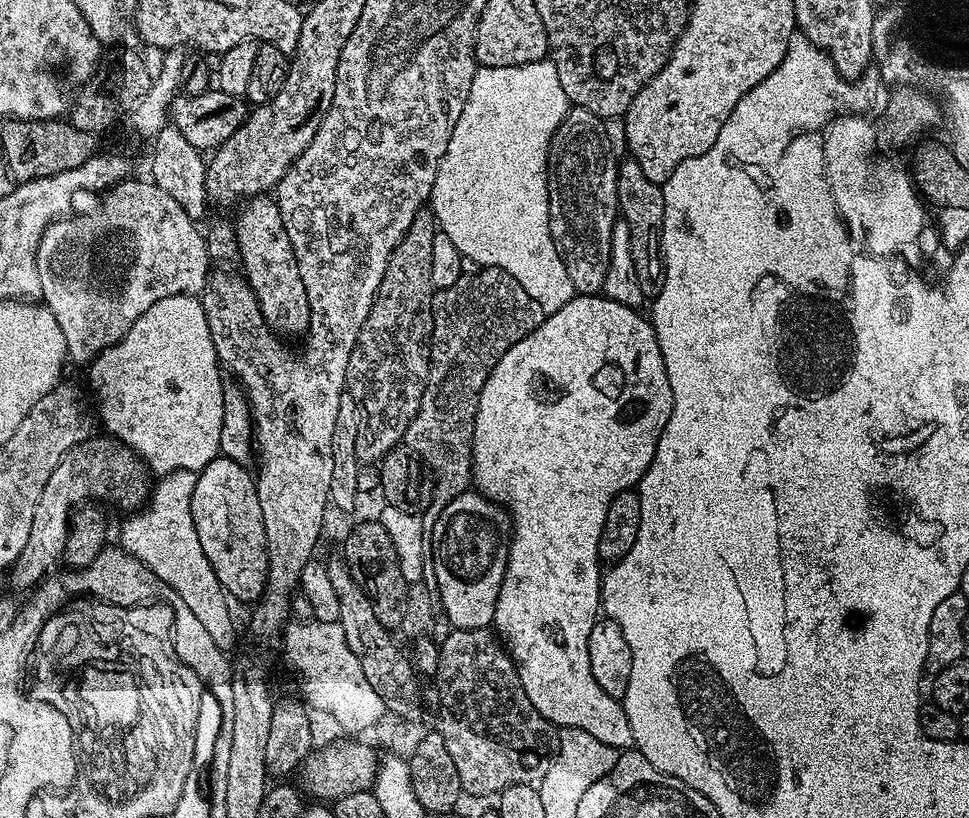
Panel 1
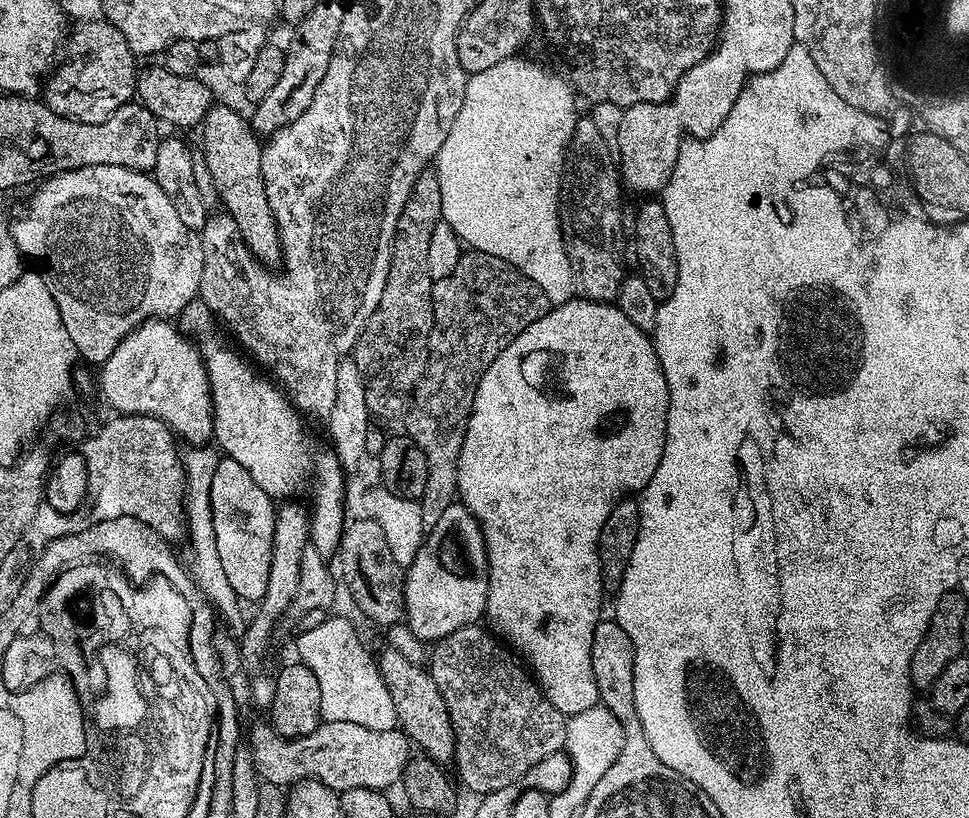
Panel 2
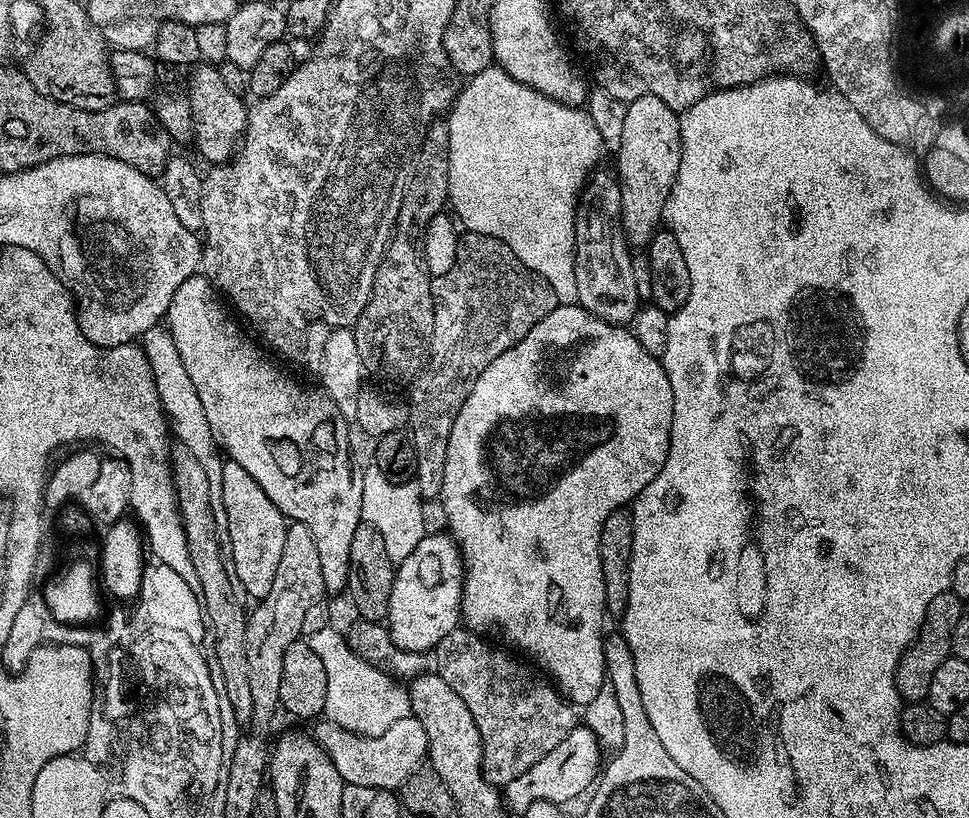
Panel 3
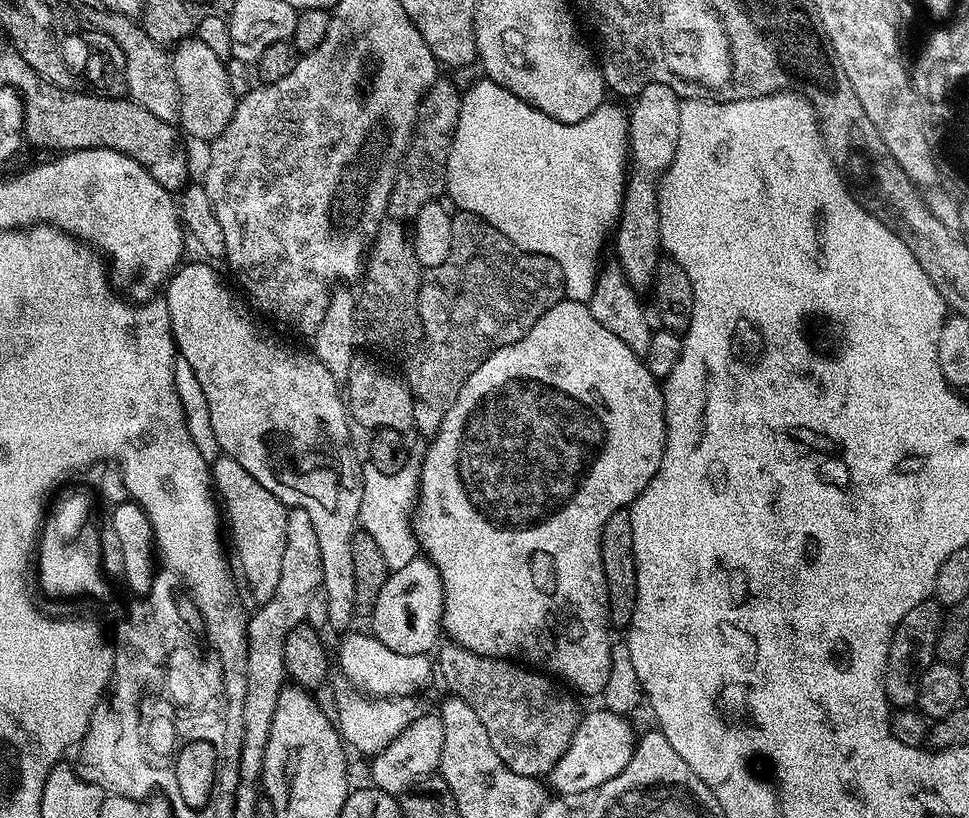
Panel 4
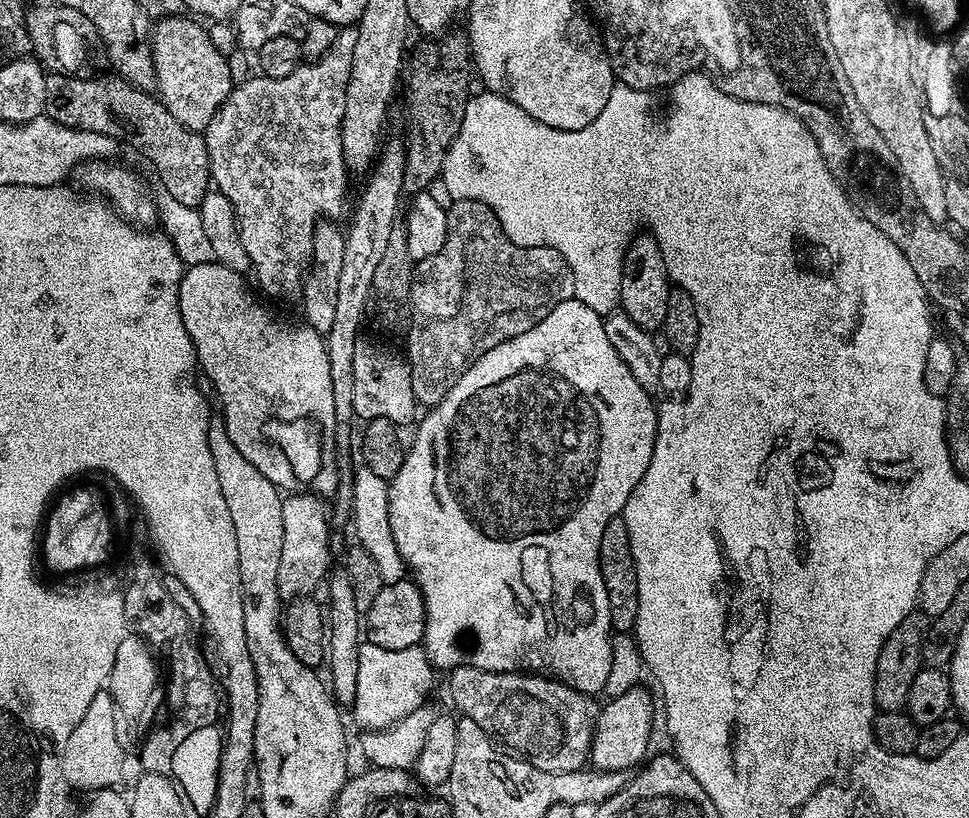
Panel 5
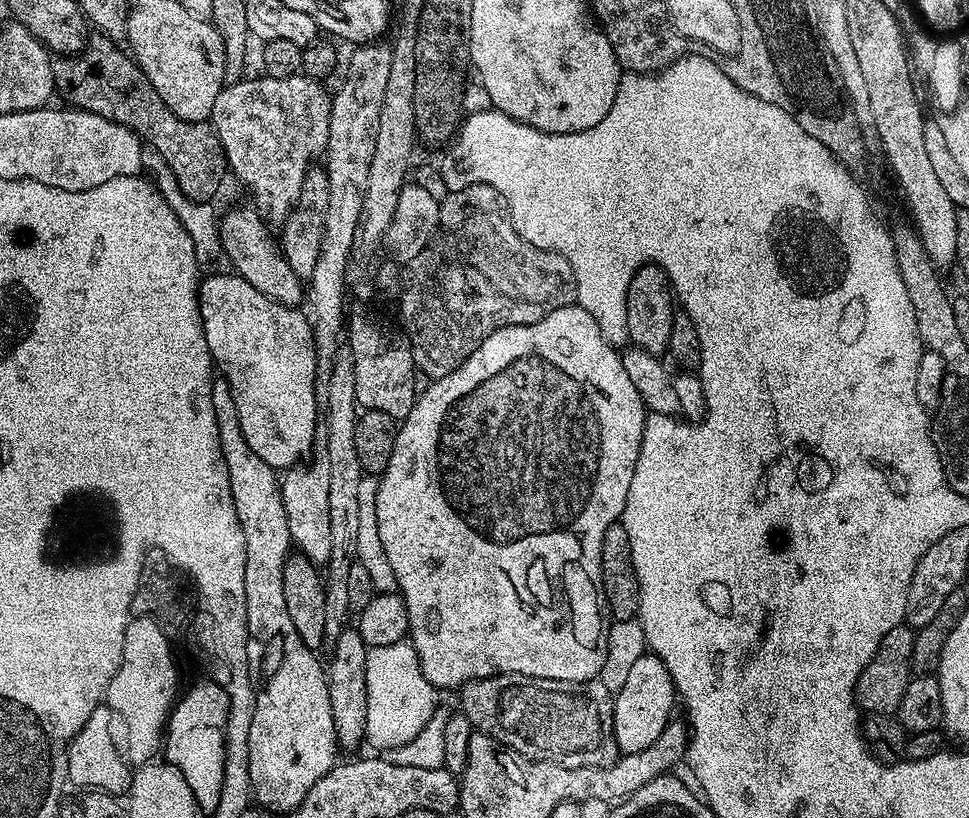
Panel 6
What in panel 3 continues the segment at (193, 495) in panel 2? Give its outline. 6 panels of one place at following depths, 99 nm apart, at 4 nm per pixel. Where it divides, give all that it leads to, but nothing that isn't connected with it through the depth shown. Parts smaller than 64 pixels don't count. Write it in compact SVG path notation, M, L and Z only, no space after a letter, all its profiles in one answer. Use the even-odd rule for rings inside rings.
M158 323L144 332L142 347L156 378L156 389L160 394L159 404L164 407L164 414L168 417L171 435L184 444L186 450L190 450L190 454L194 454L194 458L198 458L200 465L209 472L212 493L220 493L224 465L222 453L216 447L214 434L210 434L210 422L206 419L202 402L198 399L198 390L194 390L194 382L190 382L190 374L186 374L186 366L182 366L182 358L178 355L178 346L174 346L174 338L163 323Z

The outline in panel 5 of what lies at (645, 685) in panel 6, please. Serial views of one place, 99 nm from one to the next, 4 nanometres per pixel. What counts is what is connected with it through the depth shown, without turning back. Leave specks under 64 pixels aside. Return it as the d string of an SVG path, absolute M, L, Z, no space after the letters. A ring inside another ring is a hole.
M637 686L626 694L613 696L607 701L609 704L605 708L603 705L599 709L596 735L590 745L590 764L593 769L621 772L629 769L630 764L639 765L649 755L648 743L652 740L652 700L642 689L643 687Z

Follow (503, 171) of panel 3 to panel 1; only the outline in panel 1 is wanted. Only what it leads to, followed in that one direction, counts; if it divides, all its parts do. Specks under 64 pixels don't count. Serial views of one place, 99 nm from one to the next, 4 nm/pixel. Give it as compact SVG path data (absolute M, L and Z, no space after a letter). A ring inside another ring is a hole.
M545 58L531 65L523 64L522 66L477 67L474 82L470 82L470 94L466 98L466 106L462 106L462 118L458 118L458 122L450 134L450 142L446 146L446 154L438 166L438 174L434 178L430 197L430 211L436 218L439 231L444 232L446 238L450 238L450 242L454 242L454 246L458 246L460 255L464 257L465 261L472 263L473 260L476 263L473 265L500 268L506 274L510 274L520 283L522 290L526 290L526 294L530 294L530 298L534 298L534 302L538 302L538 306L542 306L542 310L546 314L562 310L562 306L566 306L566 302L570 302L573 296L577 295L570 282L570 274L566 274L566 266L554 246L554 238L550 234L550 210L548 209L548 147L559 124L564 121L565 111L566 101L562 82L558 82L558 70L552 65L551 59Z

